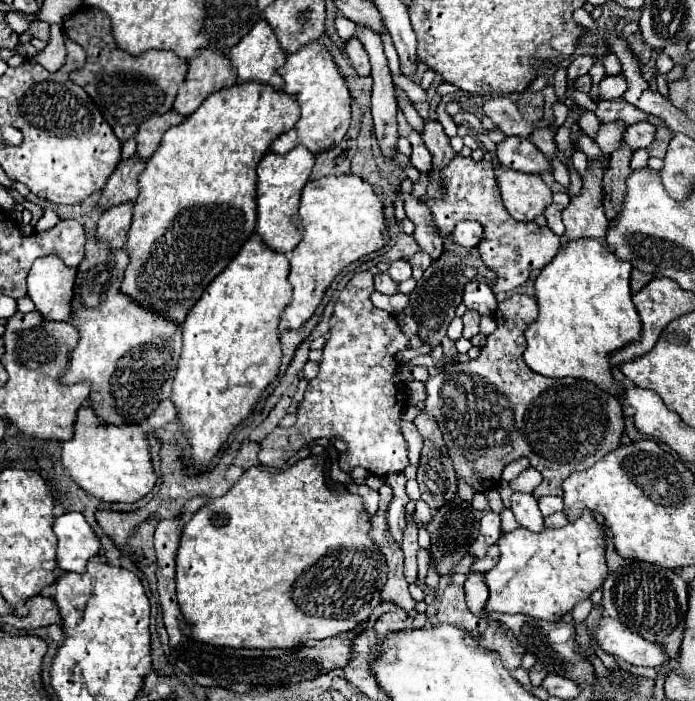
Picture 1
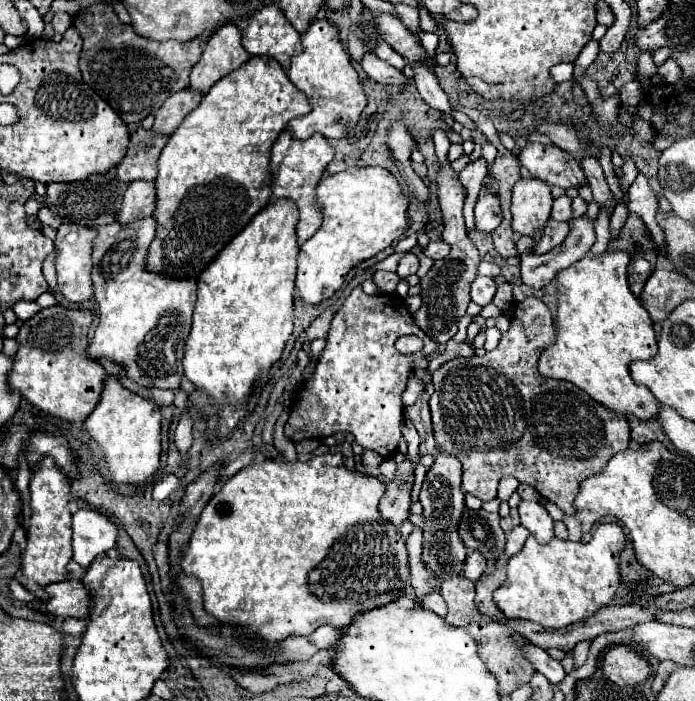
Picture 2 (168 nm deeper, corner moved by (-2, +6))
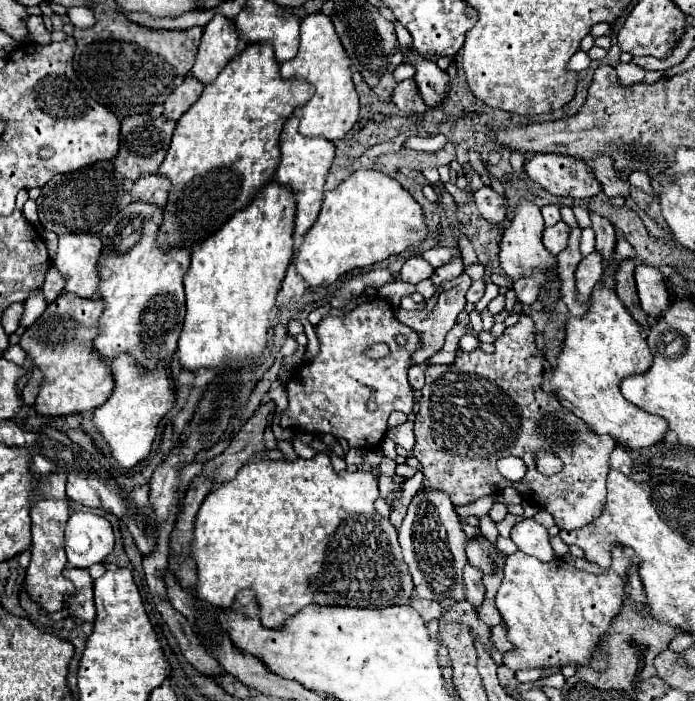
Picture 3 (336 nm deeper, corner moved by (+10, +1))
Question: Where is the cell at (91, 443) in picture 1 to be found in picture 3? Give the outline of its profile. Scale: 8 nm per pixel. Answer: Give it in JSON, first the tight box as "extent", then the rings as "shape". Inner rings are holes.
{"extent":[92,355,174,471],"shape":[[[118,355],[112,361],[110,369],[114,377],[114,391],[104,405],[94,409],[92,423],[102,435],[102,439],[108,443],[114,461],[124,471],[130,471],[142,459],[148,457],[158,423],[174,405],[172,381],[162,371],[162,367],[156,367],[156,371],[146,371],[144,367],[136,367],[130,355]]]}

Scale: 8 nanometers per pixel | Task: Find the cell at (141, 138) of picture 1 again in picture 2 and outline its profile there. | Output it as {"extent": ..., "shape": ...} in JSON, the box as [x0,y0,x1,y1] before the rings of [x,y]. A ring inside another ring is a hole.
{"extent":[154,88,202,132],"shape":[[[190,88],[172,94],[162,104],[162,108],[156,112],[154,130],[156,132],[174,132],[180,126],[180,122],[200,104],[200,100],[202,100],[202,94]]]}

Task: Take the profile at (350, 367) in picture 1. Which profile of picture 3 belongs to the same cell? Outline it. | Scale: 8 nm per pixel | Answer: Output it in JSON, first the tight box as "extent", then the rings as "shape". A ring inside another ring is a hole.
{"extent":[280,297,418,449],"shape":[[[376,297],[356,305],[342,317],[328,315],[316,325],[320,353],[304,363],[288,381],[288,409],[280,417],[280,427],[300,433],[330,433],[342,437],[354,449],[376,449],[386,435],[386,421],[392,411],[412,411],[414,391],[408,385],[408,359],[418,347],[418,335],[394,317],[388,301]],[[396,337],[406,337],[406,347],[396,343]],[[376,343],[386,343],[390,355],[384,359],[366,357],[366,349]],[[368,401],[376,401],[376,411],[368,411]]]}

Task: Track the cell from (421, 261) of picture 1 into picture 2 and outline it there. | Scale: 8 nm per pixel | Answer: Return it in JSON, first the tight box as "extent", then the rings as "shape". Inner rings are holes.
{"extent":[424,240,450,260],"shape":[[[432,240],[428,244],[428,248],[424,250],[424,254],[428,258],[432,258],[432,260],[442,260],[442,258],[446,258],[450,254],[450,246],[444,240]]]}

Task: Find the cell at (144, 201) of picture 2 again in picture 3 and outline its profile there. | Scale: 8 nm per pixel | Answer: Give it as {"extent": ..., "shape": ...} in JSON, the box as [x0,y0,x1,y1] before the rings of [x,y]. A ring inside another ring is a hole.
{"extent":[130,173,170,207],"shape":[[[154,173],[154,175],[142,175],[130,189],[130,195],[132,195],[132,201],[144,201],[144,203],[164,207],[168,189],[170,189],[170,181]]]}

